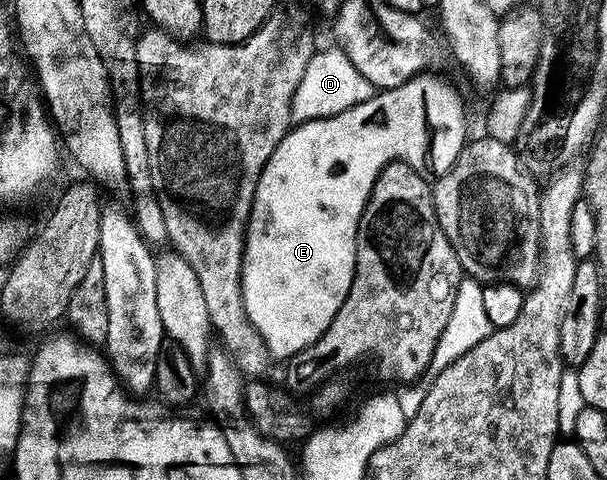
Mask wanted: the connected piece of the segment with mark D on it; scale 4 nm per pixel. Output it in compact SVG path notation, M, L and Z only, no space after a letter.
M332 47L329 53L317 52L315 59L306 67L306 75L302 75L302 83L294 95L292 104L292 120L296 123L305 121L325 121L328 117L337 117L371 97L375 97L377 89L372 86L348 56L339 48Z

